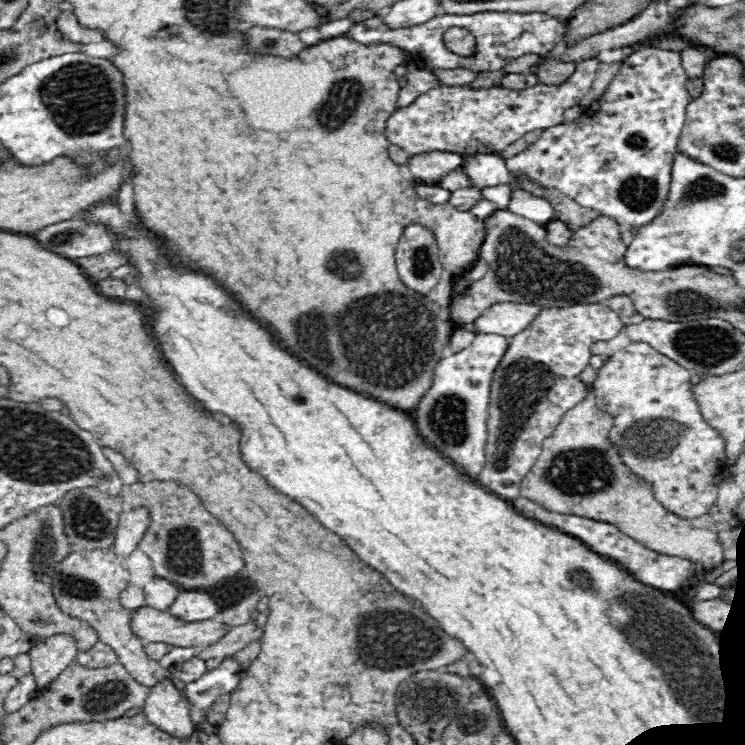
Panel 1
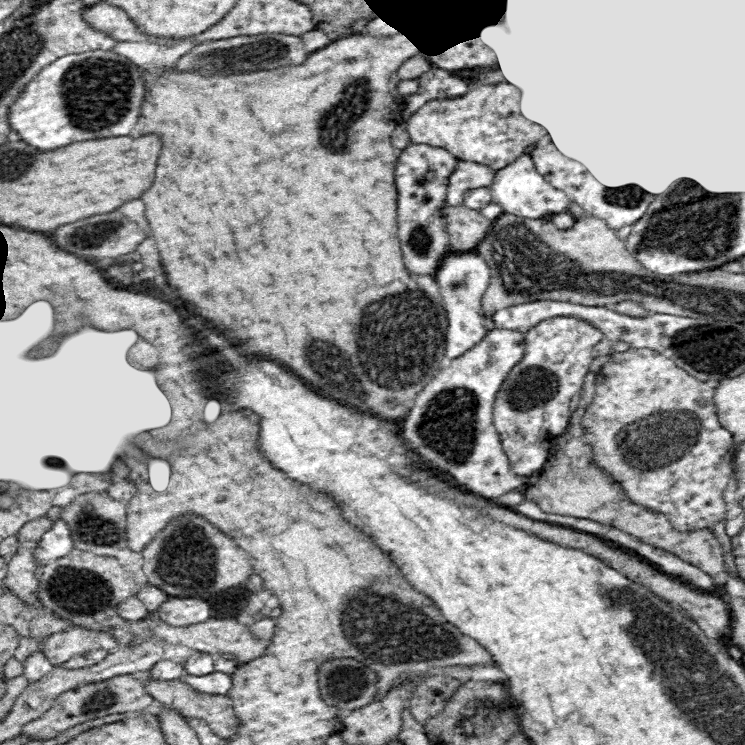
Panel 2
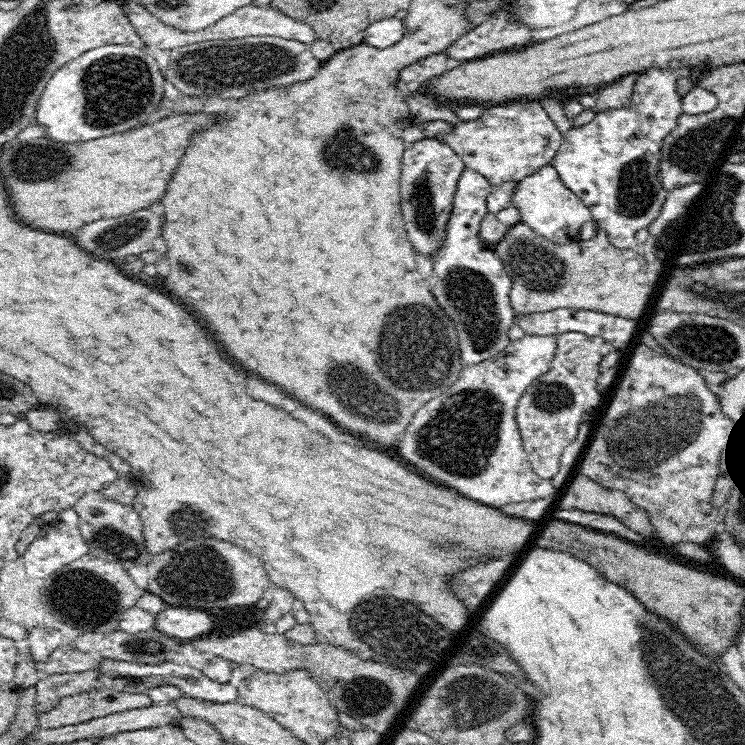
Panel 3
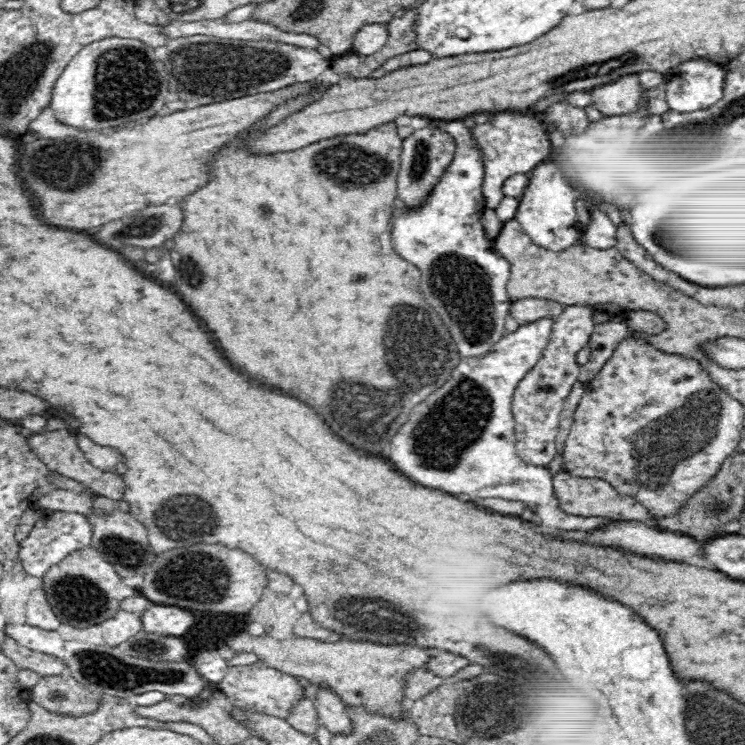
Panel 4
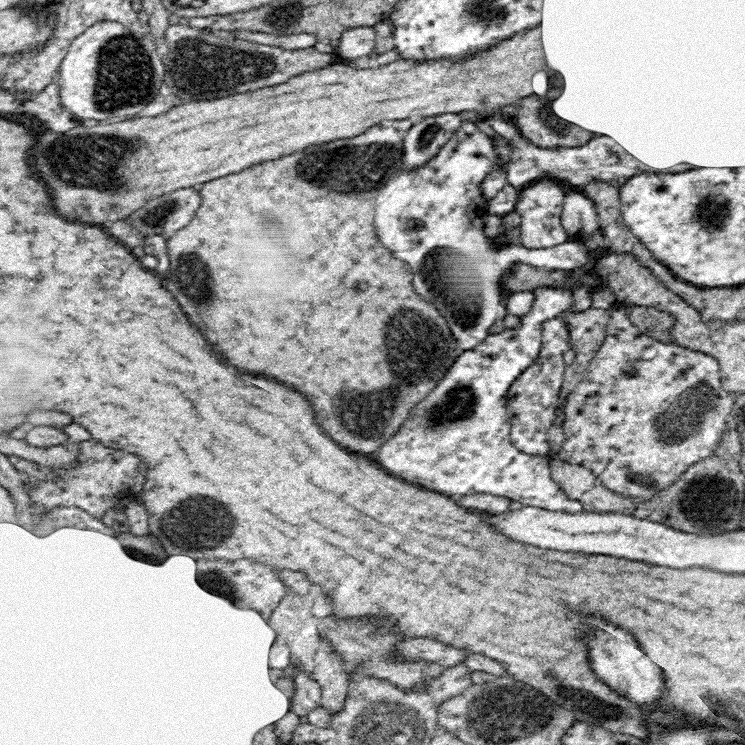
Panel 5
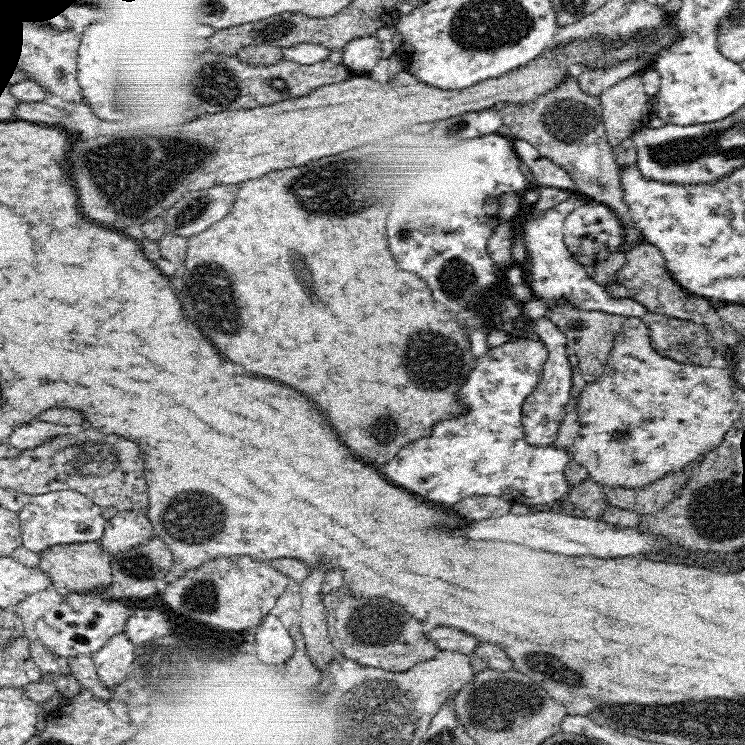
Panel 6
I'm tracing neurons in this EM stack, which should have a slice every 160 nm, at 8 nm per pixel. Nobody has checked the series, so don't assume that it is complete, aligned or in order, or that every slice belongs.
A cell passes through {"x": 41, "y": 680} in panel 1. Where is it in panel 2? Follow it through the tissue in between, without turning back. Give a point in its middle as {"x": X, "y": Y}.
{"x": 60, "y": 647}

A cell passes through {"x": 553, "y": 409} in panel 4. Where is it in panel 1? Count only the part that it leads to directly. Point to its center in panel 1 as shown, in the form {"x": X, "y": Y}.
{"x": 537, "y": 382}

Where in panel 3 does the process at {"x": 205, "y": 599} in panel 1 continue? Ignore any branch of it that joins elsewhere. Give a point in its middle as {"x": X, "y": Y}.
{"x": 185, "y": 625}

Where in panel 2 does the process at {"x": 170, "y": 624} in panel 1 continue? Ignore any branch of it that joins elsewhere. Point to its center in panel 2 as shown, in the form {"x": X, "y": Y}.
{"x": 218, "y": 636}

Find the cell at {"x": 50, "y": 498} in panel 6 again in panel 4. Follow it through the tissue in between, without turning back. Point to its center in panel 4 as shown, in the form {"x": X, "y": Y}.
{"x": 57, "y": 534}

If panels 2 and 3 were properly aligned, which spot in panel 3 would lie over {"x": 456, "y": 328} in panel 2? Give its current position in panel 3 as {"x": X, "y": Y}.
{"x": 467, "y": 334}

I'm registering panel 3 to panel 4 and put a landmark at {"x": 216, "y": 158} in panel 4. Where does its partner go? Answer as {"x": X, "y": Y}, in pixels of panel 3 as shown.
{"x": 220, "y": 160}

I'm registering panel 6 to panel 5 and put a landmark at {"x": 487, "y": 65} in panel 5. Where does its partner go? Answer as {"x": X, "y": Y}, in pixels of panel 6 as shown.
{"x": 496, "y": 71}

